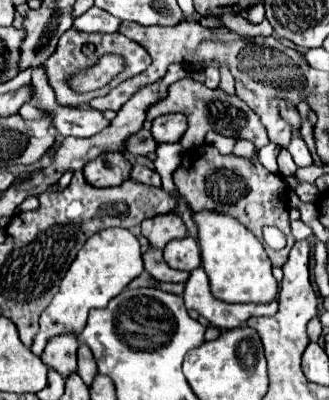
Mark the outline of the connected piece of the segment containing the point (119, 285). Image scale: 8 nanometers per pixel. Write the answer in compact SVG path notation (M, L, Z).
M110 228L94 234L94 238L88 238L76 260L70 264L70 270L62 278L58 294L40 314L40 330L32 342L32 352L40 356L46 348L46 342L54 336L78 336L86 326L88 312L92 308L106 308L114 296L118 296L136 276L142 274L142 270L140 242L130 230Z

